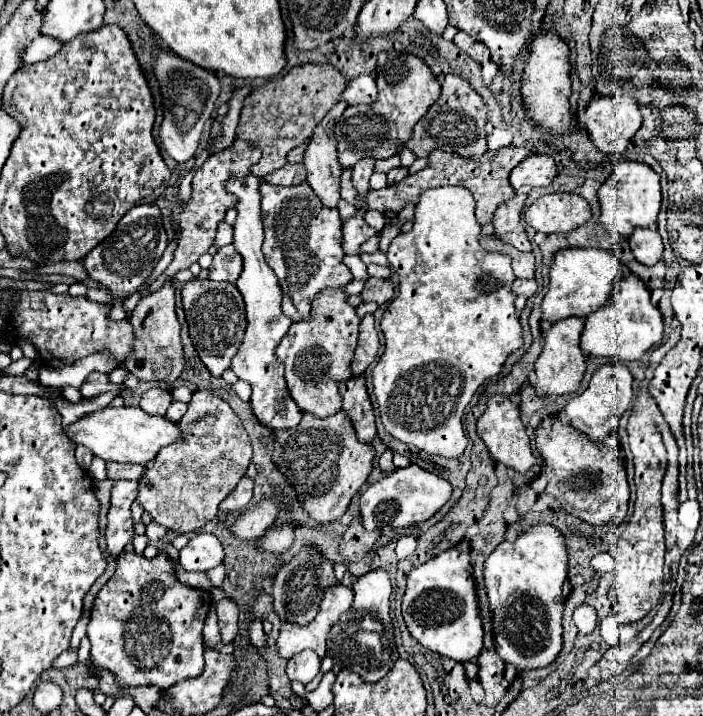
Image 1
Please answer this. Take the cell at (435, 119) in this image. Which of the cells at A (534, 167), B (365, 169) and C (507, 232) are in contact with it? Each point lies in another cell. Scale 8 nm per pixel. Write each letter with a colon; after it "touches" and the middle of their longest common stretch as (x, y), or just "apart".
A: apart
B: apart
C: apart

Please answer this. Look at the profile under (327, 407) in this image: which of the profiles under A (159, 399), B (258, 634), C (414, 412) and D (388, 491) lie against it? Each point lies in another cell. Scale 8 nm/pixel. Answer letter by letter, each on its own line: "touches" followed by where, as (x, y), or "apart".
A: apart
B: apart
C: apart
D: apart

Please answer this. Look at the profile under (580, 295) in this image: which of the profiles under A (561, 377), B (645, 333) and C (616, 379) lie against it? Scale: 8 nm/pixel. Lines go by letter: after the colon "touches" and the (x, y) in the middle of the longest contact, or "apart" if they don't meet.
A: touches (568, 317)
B: touches (607, 299)
C: apart

